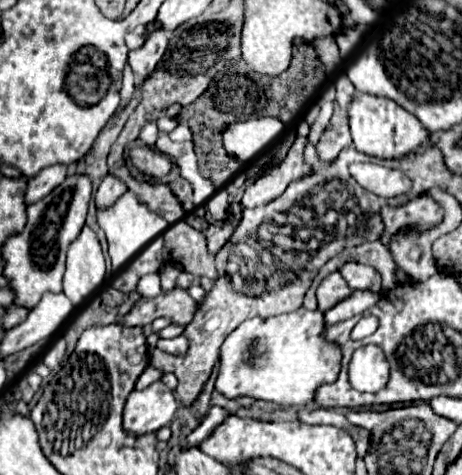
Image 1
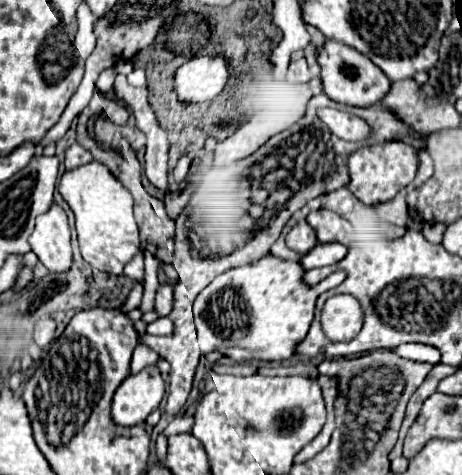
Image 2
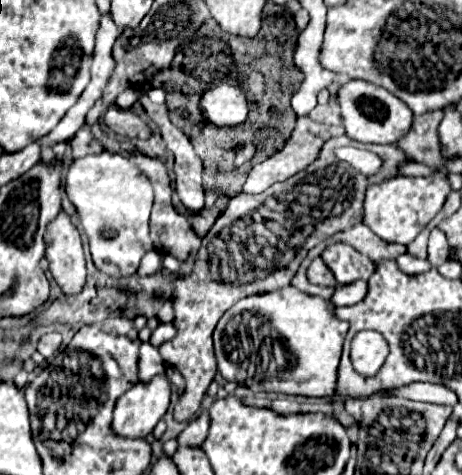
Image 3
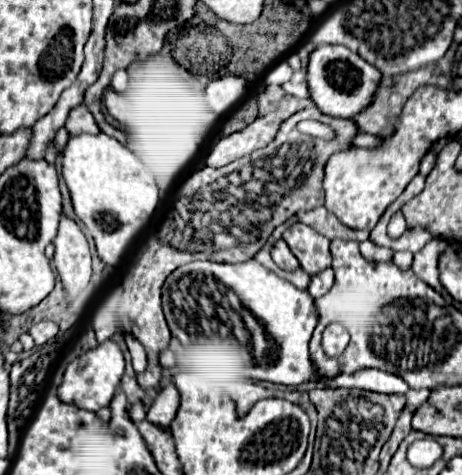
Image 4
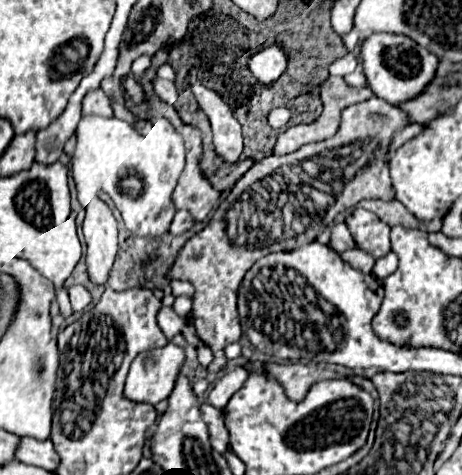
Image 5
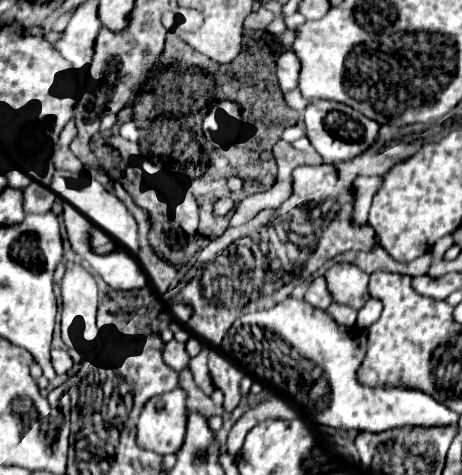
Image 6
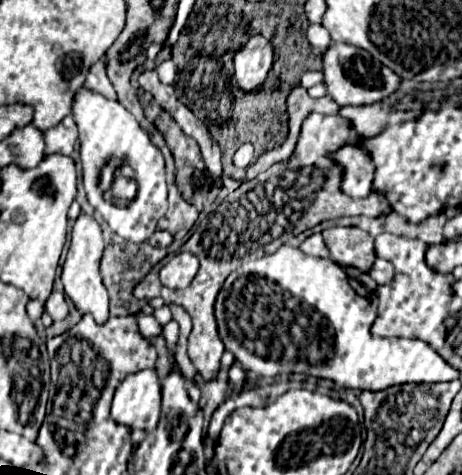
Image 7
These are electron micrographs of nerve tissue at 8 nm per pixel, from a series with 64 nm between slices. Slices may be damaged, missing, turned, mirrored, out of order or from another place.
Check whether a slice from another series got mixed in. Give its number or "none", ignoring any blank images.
none

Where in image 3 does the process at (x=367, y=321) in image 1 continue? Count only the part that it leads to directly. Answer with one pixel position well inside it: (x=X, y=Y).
(x=312, y=337)

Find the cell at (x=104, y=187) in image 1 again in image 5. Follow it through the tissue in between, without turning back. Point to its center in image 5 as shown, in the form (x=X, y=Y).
(x=96, y=104)

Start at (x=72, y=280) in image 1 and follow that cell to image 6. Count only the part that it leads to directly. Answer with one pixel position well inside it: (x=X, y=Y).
(x=80, y=291)

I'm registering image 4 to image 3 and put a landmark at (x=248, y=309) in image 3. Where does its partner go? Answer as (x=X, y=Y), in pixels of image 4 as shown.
(x=203, y=275)

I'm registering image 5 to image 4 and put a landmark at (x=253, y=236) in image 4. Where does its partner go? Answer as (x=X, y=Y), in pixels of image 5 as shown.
(x=320, y=220)

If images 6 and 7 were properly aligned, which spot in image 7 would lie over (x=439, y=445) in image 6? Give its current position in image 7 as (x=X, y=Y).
(x=440, y=400)

